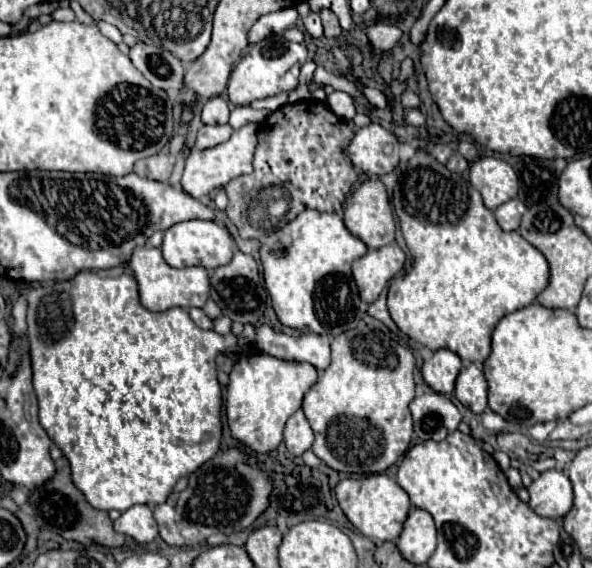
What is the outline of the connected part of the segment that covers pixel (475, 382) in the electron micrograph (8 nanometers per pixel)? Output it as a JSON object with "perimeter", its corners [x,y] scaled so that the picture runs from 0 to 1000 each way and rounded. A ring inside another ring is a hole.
{"perimeter":[[[787,643],[787,646],[780,646],[780,653],[770,667],[767,699],[794,724],[814,727],[824,717],[821,685],[824,685],[824,678],[821,678],[818,657],[804,643]]]}

